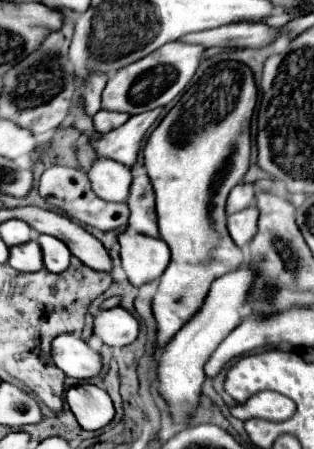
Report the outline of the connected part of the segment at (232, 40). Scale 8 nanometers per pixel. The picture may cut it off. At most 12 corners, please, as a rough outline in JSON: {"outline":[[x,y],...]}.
{"outline":[[235,23],[191,33],[203,47],[265,47],[279,29]]}

